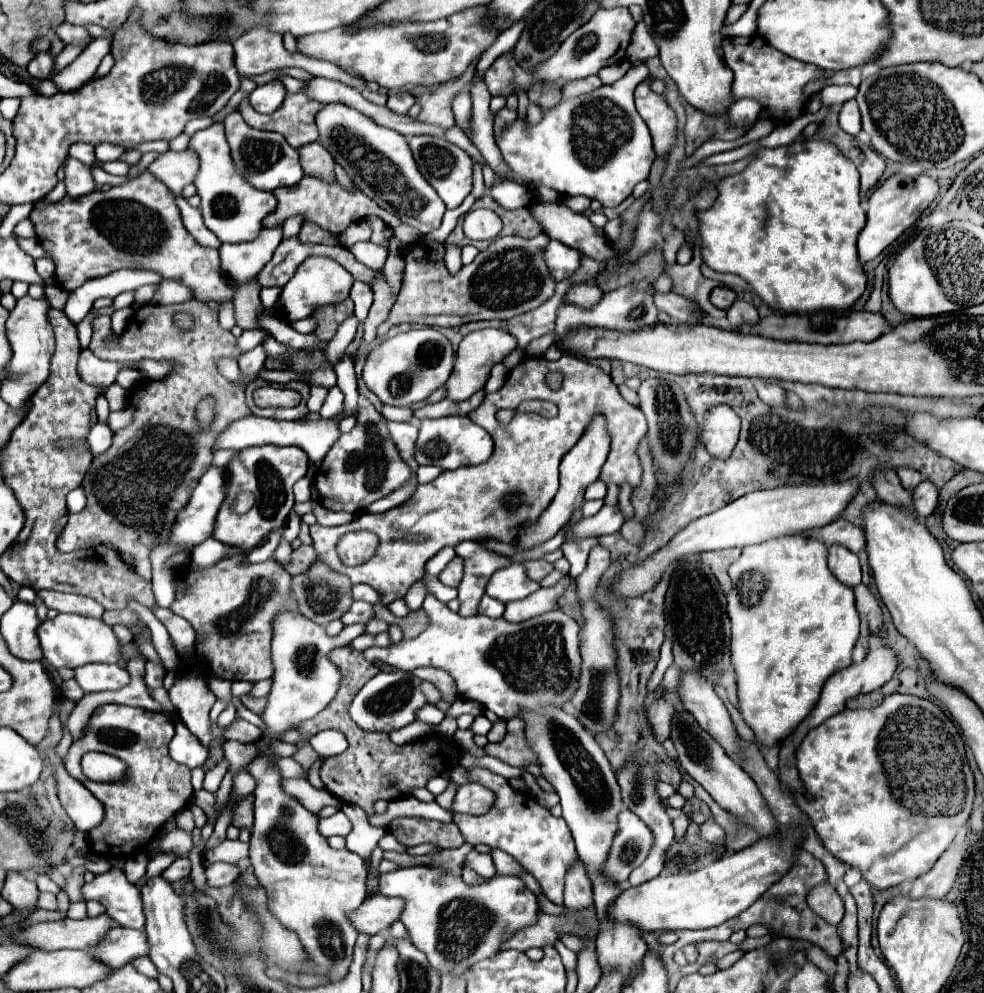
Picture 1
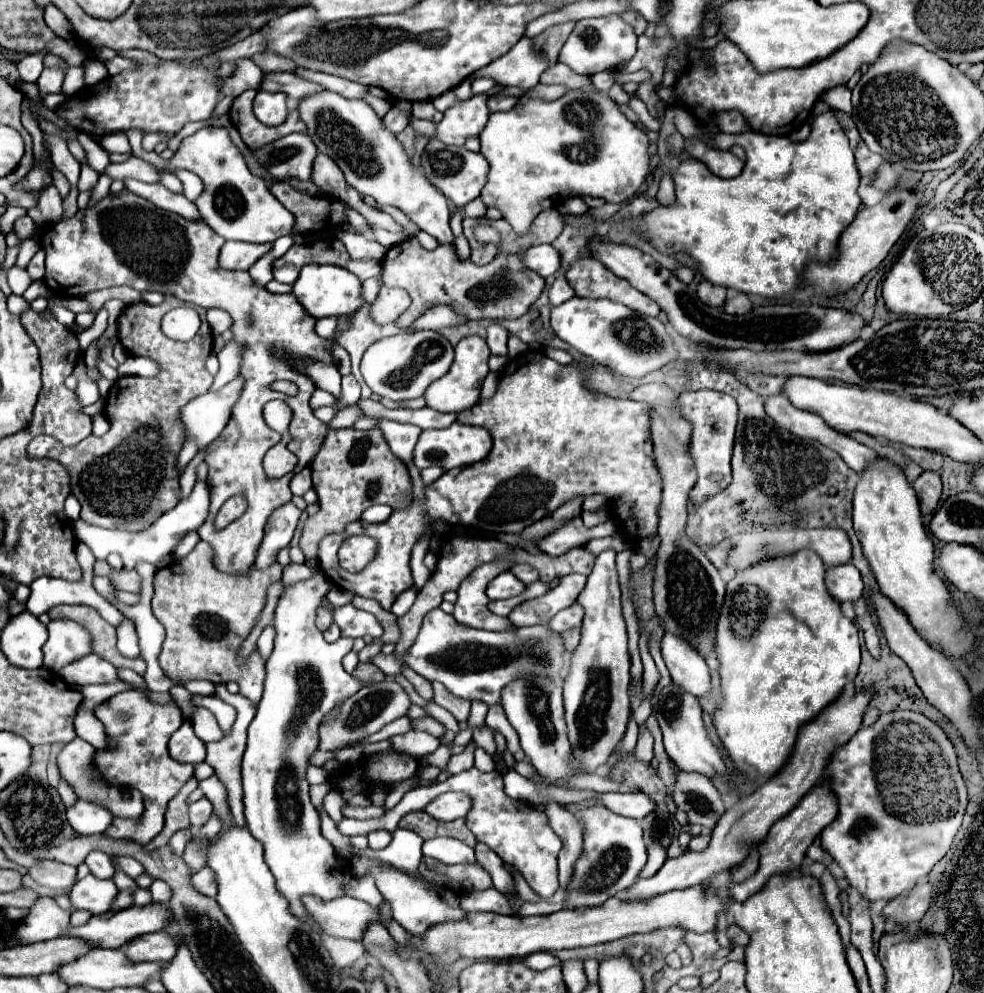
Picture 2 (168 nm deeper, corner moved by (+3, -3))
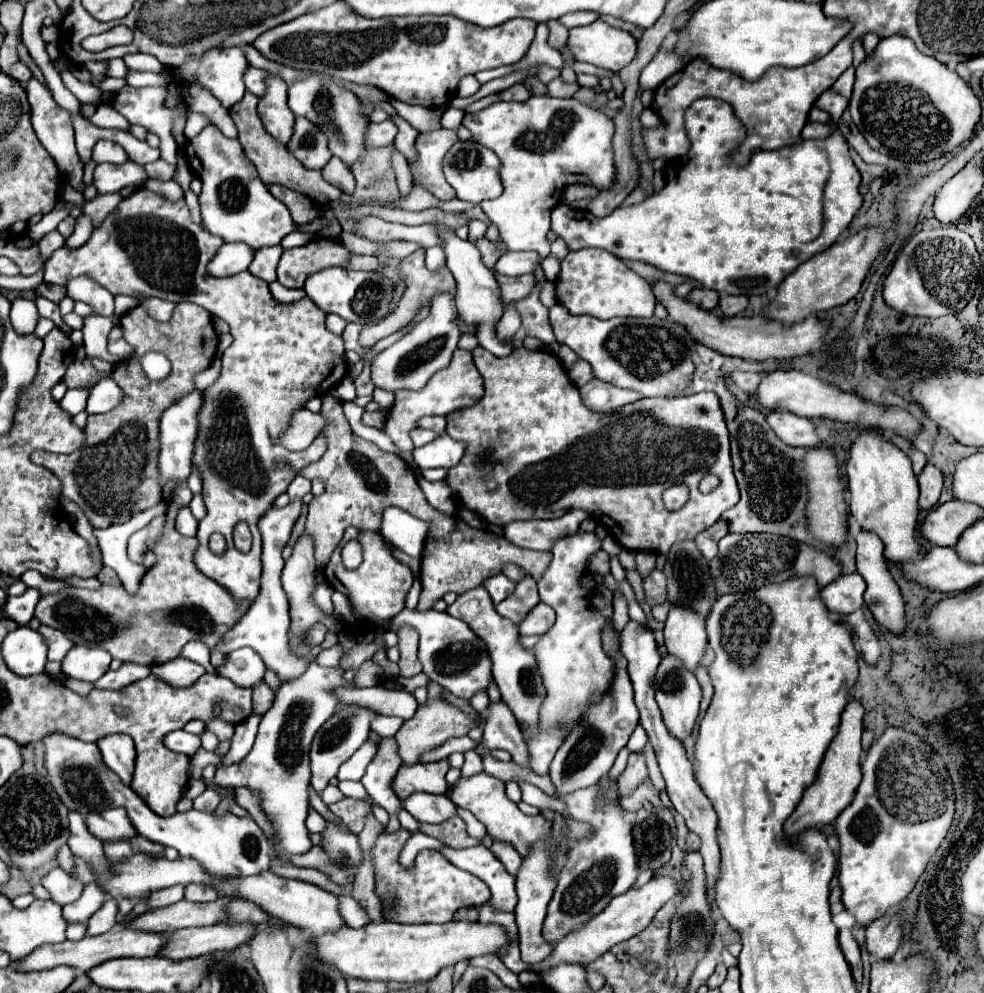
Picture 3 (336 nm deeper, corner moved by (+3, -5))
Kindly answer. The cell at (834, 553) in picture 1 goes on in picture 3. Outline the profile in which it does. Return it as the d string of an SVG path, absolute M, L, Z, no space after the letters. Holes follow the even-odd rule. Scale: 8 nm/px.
M859 574L839 576L835 582L821 590L821 600L831 612L847 616L863 606L865 588L865 580Z

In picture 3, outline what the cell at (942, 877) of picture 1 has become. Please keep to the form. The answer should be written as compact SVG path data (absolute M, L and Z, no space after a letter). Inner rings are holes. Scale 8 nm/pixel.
M893 910L891 914L885 914L867 926L865 950L877 960L891 960L899 948L901 936L903 932L899 926L899 914Z

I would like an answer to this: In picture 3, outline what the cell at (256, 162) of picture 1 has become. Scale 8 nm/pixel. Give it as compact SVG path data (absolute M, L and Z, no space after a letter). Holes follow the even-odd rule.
M301 116L295 122L295 134L287 150L303 162L303 166L313 170L321 170L333 156L329 154L329 138L325 138L323 130Z

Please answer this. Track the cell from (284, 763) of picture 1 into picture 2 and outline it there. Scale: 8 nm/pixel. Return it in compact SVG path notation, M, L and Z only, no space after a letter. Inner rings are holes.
M309 766L309 768L307 768L307 782L309 782L309 784L329 782L329 772L327 772L325 768L319 768L319 766Z

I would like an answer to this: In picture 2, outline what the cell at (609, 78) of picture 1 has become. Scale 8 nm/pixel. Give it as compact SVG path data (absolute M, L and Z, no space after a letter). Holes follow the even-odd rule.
M599 72L593 76L593 86L599 92L607 92L615 84L615 74L613 72Z

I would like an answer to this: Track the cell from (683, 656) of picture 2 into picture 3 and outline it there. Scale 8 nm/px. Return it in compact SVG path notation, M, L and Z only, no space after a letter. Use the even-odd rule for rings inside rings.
M681 606L669 608L665 620L665 646L667 652L679 656L691 672L699 664L705 648L707 648L707 634L705 634L705 618L695 610L685 610Z

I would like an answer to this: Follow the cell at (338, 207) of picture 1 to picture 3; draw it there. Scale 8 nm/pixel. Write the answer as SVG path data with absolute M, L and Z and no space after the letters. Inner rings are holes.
M271 184L269 192L289 208L289 212L297 224L307 224L319 216L319 210L313 204L313 200L309 200L307 196L295 192L295 190L289 190L279 184Z

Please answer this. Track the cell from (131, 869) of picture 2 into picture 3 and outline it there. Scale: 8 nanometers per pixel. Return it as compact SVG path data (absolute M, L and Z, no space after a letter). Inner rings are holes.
M105 842L103 852L111 862L117 862L117 860L129 858L133 854L133 848L129 846L129 842Z

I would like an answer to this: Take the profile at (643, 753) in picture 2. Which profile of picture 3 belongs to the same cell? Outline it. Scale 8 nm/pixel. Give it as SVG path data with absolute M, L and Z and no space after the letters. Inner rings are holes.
M631 754L627 768L619 778L619 794L629 796L645 780L647 780L647 766L643 754Z

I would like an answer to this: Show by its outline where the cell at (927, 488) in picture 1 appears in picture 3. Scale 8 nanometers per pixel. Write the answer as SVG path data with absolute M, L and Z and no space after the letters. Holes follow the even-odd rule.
M927 464L917 478L919 478L919 488L921 488L919 508L931 510L937 504L941 488L943 488L943 474L933 464Z

